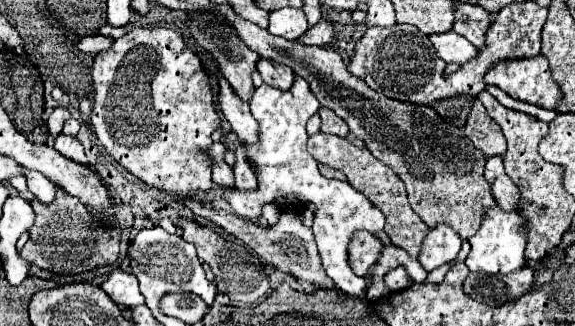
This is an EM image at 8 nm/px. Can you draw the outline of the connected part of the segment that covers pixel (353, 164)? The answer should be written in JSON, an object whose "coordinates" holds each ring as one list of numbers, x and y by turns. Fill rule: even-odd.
{"coordinates":[[315,133,309,137,307,143,309,153,319,161,325,163,333,169,339,169,347,175,347,181,361,191,377,209,381,209,381,213,385,215,387,223,385,223,385,233,391,237,391,241,405,249,409,253,409,257,417,259,419,257,419,249,423,247,423,241,429,233,429,227,423,223,423,219,419,219,419,215,411,209,407,195,405,195,405,185,403,181,393,173,393,169,389,169,385,163,381,163,379,159,375,159,371,155,369,149,359,149,355,147,347,137,331,137,327,133]]}

